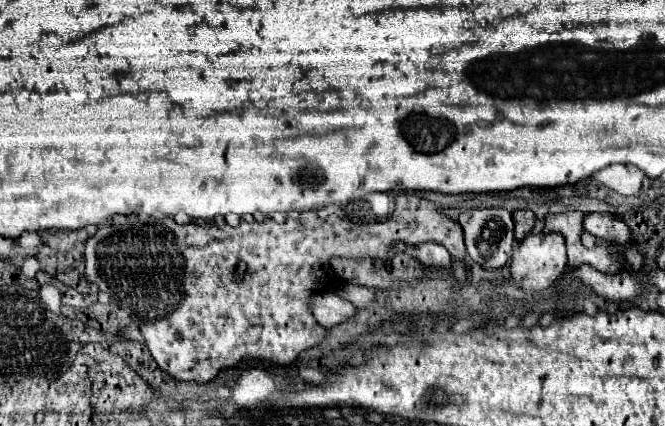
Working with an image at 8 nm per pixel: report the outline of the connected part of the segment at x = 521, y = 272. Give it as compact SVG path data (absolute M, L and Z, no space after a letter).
M533 232L525 236L519 250L511 256L511 276L517 286L525 290L543 290L549 288L565 270L567 266L567 252L565 252L565 238L555 232Z

